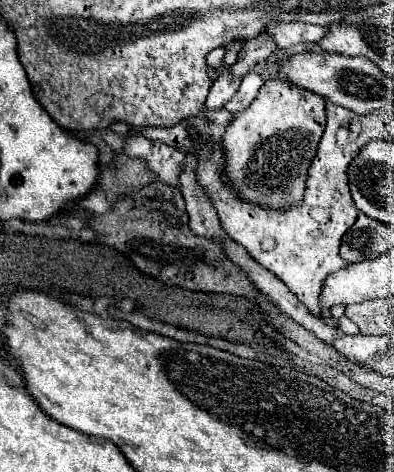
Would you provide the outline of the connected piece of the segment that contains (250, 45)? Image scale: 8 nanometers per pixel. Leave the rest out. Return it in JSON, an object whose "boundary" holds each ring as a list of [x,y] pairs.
{"boundary":[[[260,34],[248,42],[244,42],[242,50],[238,52],[238,60],[234,66],[230,66],[230,72],[238,78],[242,78],[246,72],[250,72],[256,64],[266,62],[276,50],[276,42],[272,36]]]}

